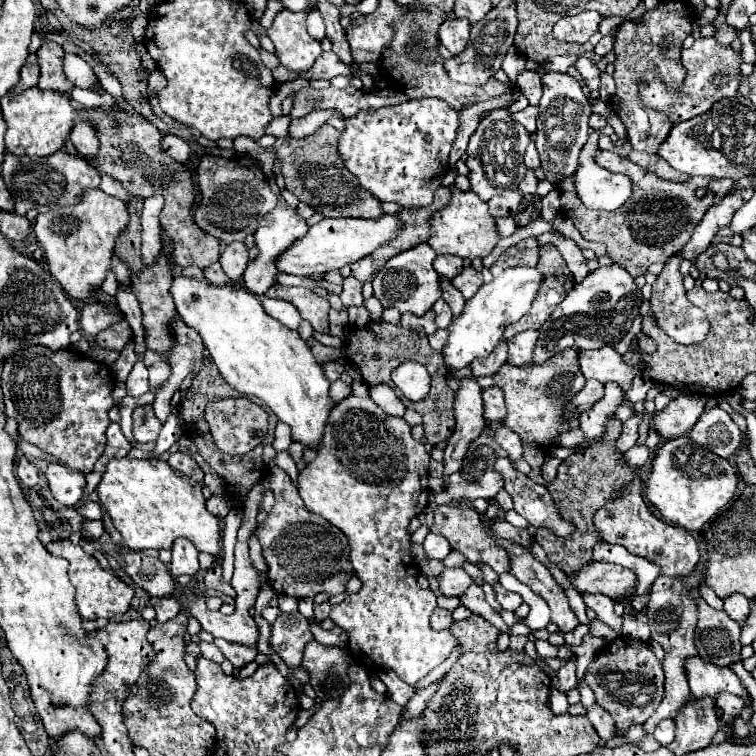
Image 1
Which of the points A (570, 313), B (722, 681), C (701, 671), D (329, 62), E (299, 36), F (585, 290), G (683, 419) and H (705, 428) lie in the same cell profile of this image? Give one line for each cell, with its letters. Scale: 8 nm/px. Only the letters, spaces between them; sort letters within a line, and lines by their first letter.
A F
B C
D
E
G
H

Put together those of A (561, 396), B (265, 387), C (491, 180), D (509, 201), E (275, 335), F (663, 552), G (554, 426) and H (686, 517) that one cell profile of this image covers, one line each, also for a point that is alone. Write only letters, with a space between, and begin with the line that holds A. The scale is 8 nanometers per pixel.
A G
B E
C
D
F
H

